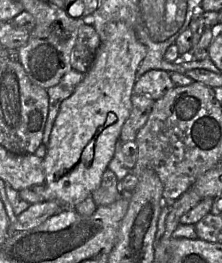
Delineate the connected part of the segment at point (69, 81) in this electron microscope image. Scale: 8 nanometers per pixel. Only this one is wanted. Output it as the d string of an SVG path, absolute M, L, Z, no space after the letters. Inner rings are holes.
M71 69L62 77L57 85L46 89L49 97L49 111L42 139L44 145L49 143L61 103L73 94L77 85L83 81L85 74Z

